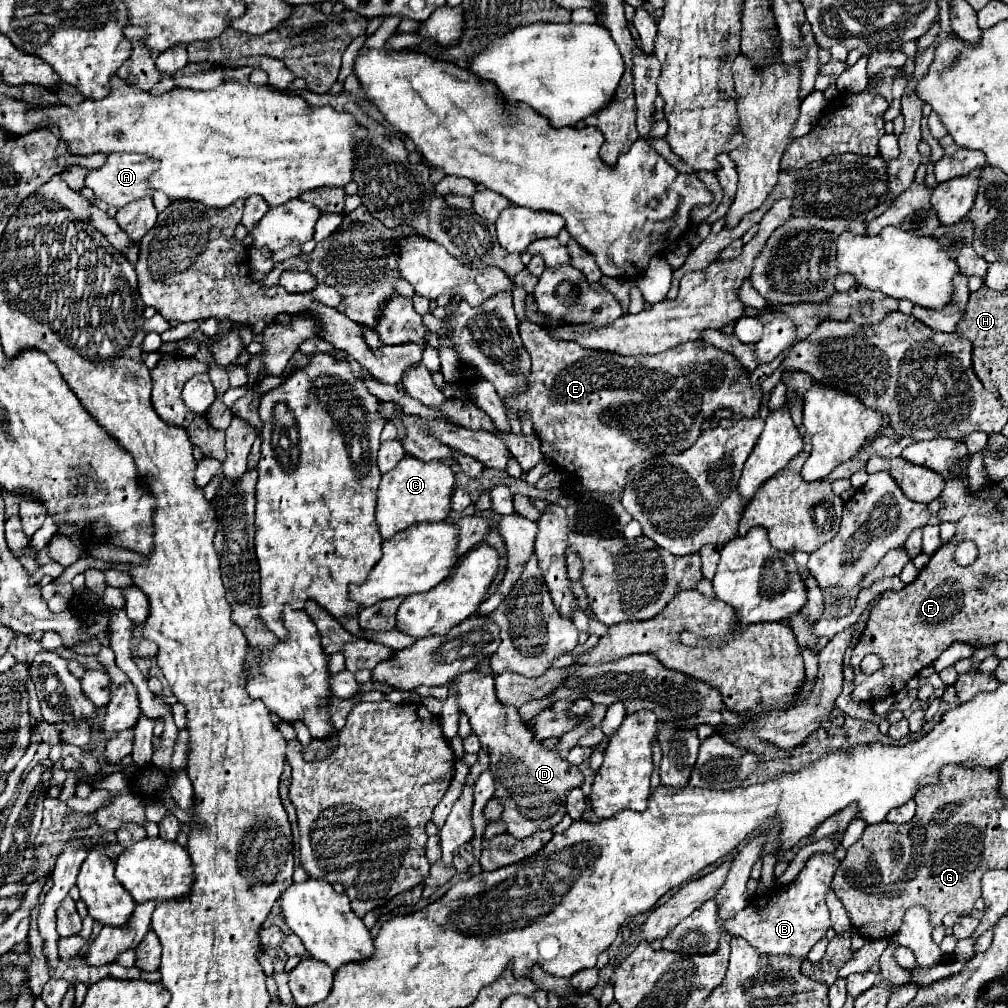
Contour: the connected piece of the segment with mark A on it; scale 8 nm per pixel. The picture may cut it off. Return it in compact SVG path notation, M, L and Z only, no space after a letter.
M110 154L106 164L98 170L90 170L86 186L94 192L94 196L110 206L122 208L134 200L154 196L154 190L148 182L148 178L158 170L158 160L144 156L144 154Z

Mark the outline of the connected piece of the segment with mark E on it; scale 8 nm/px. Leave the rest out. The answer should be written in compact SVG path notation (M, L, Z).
M528 320L520 322L518 328L524 350L532 358L532 370L526 378L526 392L520 392L506 402L518 412L518 416L530 414L534 432L540 438L542 454L558 468L572 472L592 494L612 494L620 500L632 466L646 462L652 456L680 454L690 448L700 436L706 418L718 408L730 408L734 414L746 418L752 418L760 410L760 386L750 386L748 376L732 354L702 340L680 344L680 348L654 356L618 356L554 338L544 326Z

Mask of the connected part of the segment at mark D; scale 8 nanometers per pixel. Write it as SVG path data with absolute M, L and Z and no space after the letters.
M480 670L464 672L456 676L452 682L456 688L456 698L458 698L458 710L470 718L474 734L480 738L482 748L490 752L490 772L496 780L496 798L504 804L504 816L502 820L508 824L508 834L516 838L530 836L538 830L550 830L554 828L566 814L566 798L572 788L578 788L584 784L584 776L578 770L578 766L572 766L568 760L560 758L556 748L546 748L542 746L528 728L524 728L524 722L518 714L516 708L508 708L496 700L494 692L494 676L492 674L482 674Z

